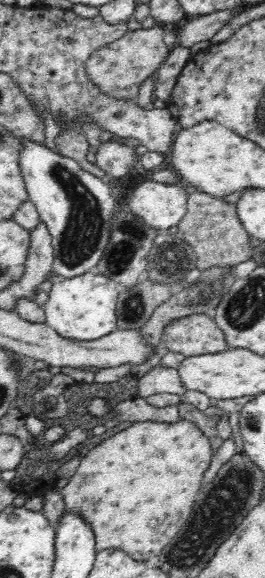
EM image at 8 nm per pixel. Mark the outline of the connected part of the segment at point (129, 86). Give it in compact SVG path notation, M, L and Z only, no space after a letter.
M155 25L149 29L128 30L120 39L97 49L86 61L88 78L92 79L104 95L136 102L140 86L149 77L154 78L154 73L168 58L171 48L164 42L166 29Z

